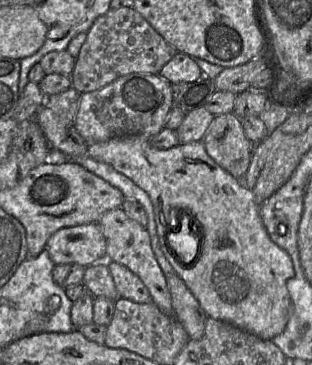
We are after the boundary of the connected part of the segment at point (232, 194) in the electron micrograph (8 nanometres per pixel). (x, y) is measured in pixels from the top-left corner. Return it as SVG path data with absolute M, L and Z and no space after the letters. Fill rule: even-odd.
M134 135L89 144L87 154L96 161L111 165L148 193L160 248L208 318L233 324L264 340L272 340L284 331L291 310L287 282L295 275L292 259L267 233L260 216L262 204L257 204L253 193L207 154L202 141L156 149L150 145L149 137ZM183 226L192 231L197 242L197 250L190 257L176 248L177 257L171 252L170 242L174 243L174 233Z

